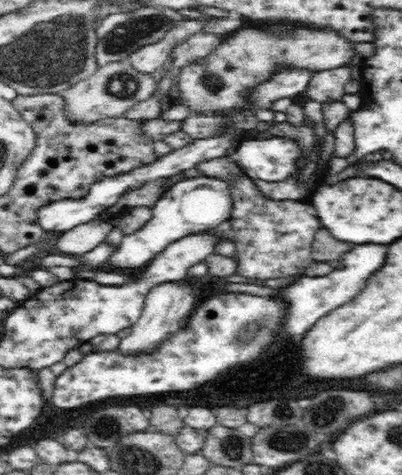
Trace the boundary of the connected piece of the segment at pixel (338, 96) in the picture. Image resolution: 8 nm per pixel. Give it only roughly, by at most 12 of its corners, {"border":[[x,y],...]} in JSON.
{"border":[[351,68],[321,70],[306,88],[306,100],[344,102]]}

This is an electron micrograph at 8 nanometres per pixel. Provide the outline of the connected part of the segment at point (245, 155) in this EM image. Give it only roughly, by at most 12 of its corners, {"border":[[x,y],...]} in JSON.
{"border":[[244,138],[231,157],[250,178],[279,181],[299,150],[288,138]]}

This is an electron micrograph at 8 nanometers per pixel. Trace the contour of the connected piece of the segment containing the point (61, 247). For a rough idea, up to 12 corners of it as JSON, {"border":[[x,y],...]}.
{"border":[[97,217],[62,233],[54,247],[81,257],[112,229]]}

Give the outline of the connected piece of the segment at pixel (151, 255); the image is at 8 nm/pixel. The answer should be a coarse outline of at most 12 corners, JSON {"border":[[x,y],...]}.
{"border":[[177,182],[101,269],[146,270],[171,242],[233,216],[227,182]]}

